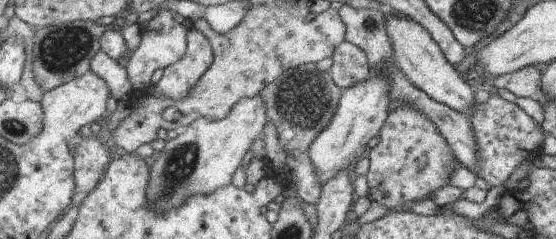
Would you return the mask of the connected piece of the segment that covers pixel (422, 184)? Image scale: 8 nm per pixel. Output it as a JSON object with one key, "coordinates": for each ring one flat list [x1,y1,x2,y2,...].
{"coordinates":[[408,104,399,106,389,116,379,145,368,152,371,161,367,174,371,189,369,196,393,211,431,198,431,193,449,183,447,179,455,163,460,161,437,124,419,111]]}

